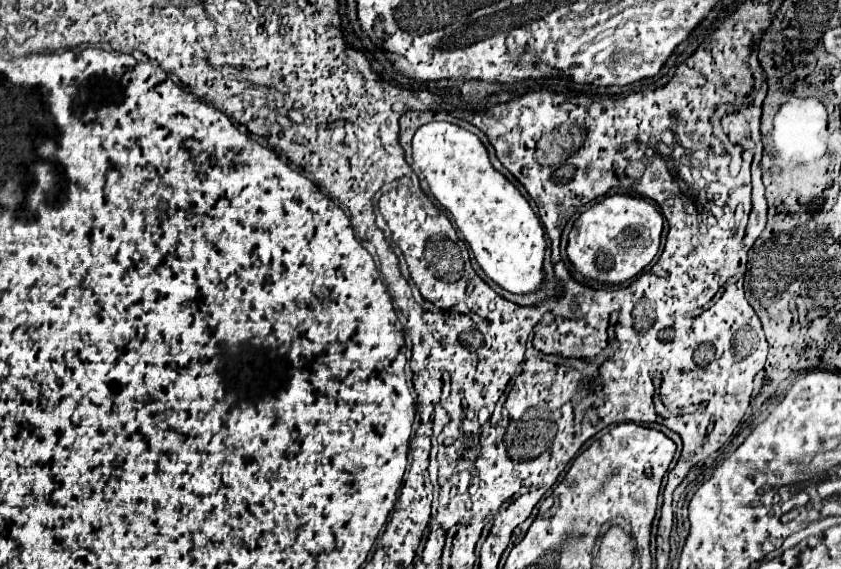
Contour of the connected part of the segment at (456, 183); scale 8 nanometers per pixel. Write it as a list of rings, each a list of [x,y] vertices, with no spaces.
[[[427,123],[417,129],[413,137],[413,163],[423,173],[431,195],[453,215],[459,231],[469,243],[479,267],[491,277],[497,285],[511,293],[531,293],[537,291],[543,283],[543,255],[545,255],[545,237],[541,221],[535,211],[527,203],[527,199],[519,193],[519,189],[499,173],[491,161],[485,145],[477,135],[461,129],[455,123]]]

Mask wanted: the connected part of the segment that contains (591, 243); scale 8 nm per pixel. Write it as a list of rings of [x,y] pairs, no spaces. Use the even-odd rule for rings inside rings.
[[[611,195],[581,213],[575,221],[569,235],[567,255],[573,269],[585,279],[603,285],[621,285],[637,277],[653,261],[659,251],[661,229],[663,215],[653,203],[631,195]]]

